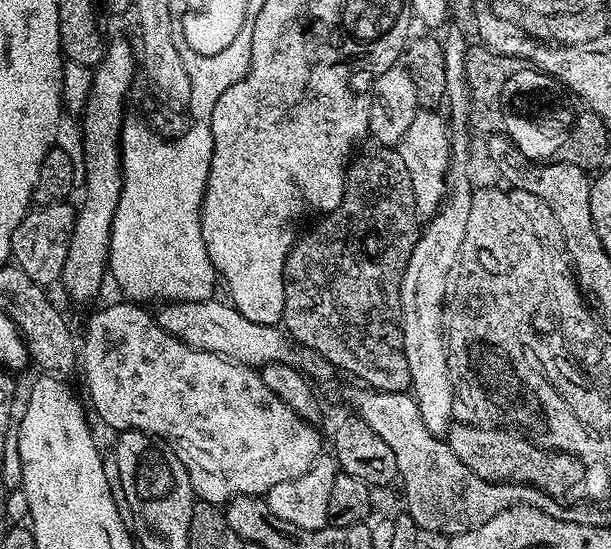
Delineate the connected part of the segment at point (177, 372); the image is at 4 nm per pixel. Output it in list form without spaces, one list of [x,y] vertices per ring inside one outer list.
[[[131,301],[119,302],[112,303],[109,307],[104,307],[101,311],[96,311],[89,317],[88,328],[84,331],[84,339],[82,335],[82,342],[78,347],[78,367],[81,372],[84,370],[84,383],[88,386],[89,400],[87,399],[87,402],[90,407],[90,402],[92,402],[97,417],[106,426],[113,427],[113,432],[116,433],[141,431],[147,435],[153,435],[155,439],[163,439],[170,450],[178,457],[178,461],[182,461],[182,465],[190,477],[190,485],[195,498],[213,505],[227,504],[229,499],[239,495],[267,496],[268,491],[274,489],[274,485],[278,485],[282,481],[290,481],[294,477],[302,477],[302,473],[306,473],[306,469],[310,469],[312,462],[322,453],[319,433],[312,428],[315,426],[309,420],[302,418],[298,413],[294,413],[294,409],[290,409],[282,401],[278,401],[278,397],[274,397],[274,393],[270,393],[270,389],[266,389],[259,370],[245,367],[242,363],[233,363],[231,359],[224,359],[222,356],[209,351],[194,349],[190,345],[178,341],[170,333],[166,333],[166,329],[157,325],[151,314],[147,315],[144,312],[145,308],[141,304]]]

